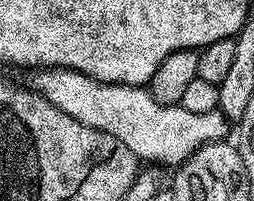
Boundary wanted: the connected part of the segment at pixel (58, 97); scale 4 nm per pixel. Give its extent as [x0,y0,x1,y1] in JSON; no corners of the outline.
[29,68,229,166]

